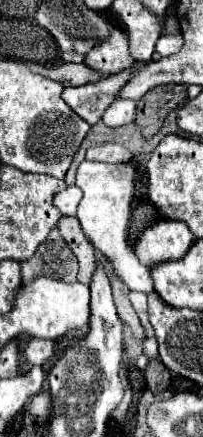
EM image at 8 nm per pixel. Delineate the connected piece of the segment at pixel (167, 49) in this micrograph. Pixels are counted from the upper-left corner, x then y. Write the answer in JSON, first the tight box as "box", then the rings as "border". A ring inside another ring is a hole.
{"box":[156,33,182,57],"border":[[[176,33],[176,35],[166,35],[166,37],[160,37],[158,43],[156,43],[156,51],[166,57],[166,55],[172,55],[176,51],[180,51],[180,43],[182,43],[182,35]]]}

